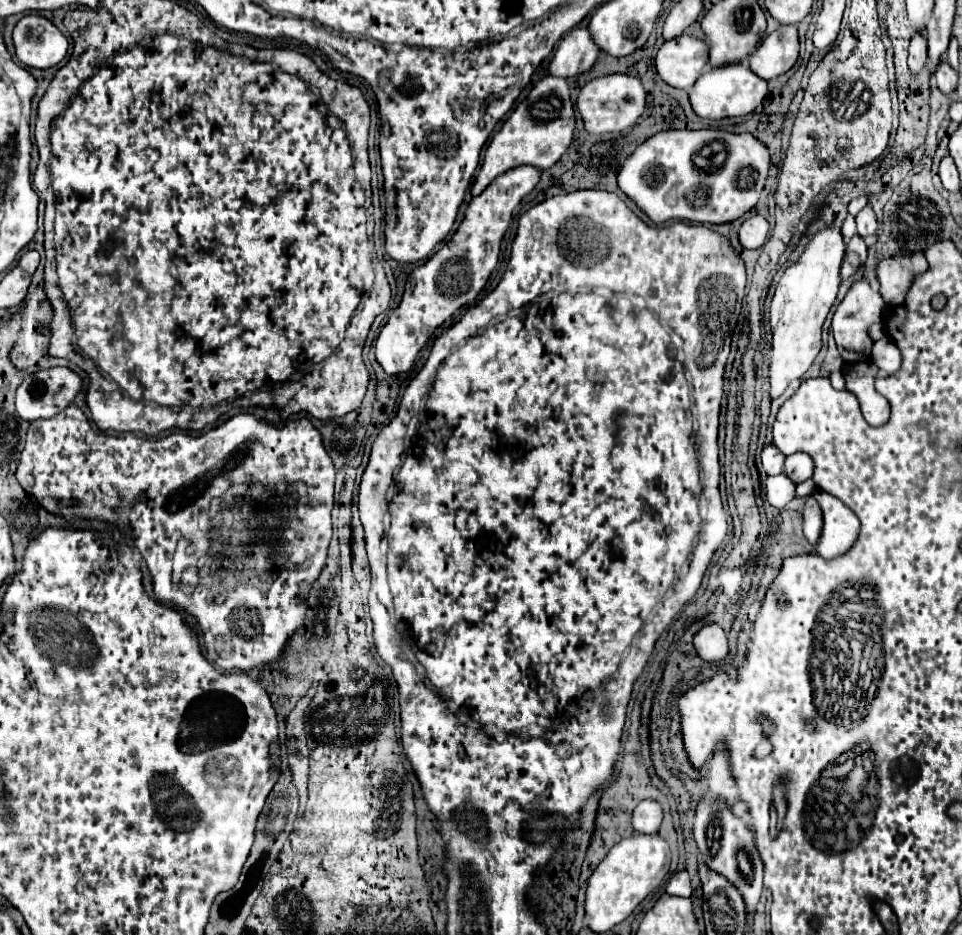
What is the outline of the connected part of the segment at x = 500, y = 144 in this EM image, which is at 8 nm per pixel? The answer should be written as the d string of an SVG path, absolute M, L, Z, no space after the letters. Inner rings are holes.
M544 76L528 94L526 100L522 100L510 118L504 122L504 126L494 134L492 142L486 148L482 168L474 180L472 194L478 196L496 176L504 174L506 170L518 166L518 164L534 164L540 170L546 170L554 166L562 154L568 150L576 128L576 112L570 98L570 86L566 78L560 76Z

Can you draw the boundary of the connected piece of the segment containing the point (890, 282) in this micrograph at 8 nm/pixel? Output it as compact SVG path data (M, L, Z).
M906 254L904 258L888 258L882 260L876 268L880 280L880 294L890 304L904 304L906 294L920 274L928 270L928 262L924 254Z

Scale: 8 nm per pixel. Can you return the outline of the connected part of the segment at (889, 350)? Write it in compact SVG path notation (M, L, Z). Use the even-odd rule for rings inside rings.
M884 336L882 340L878 340L874 344L874 364L880 368L880 370L886 370L888 374L894 374L898 368L900 368L900 350L898 346L888 338Z

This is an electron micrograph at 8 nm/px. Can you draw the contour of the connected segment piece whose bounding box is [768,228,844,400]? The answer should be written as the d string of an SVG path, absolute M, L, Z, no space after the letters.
M824 228L810 240L810 244L806 246L800 260L786 268L786 272L784 272L784 276L782 276L778 288L776 288L776 294L772 298L770 316L768 316L770 326L772 326L772 334L774 334L772 348L770 348L770 354L768 354L768 360L770 360L770 396L772 396L772 400L786 390L786 386L792 378L802 378L804 372L810 368L810 364L814 362L814 358L820 352L822 326L824 326L824 320L826 320L834 300L836 300L836 292L838 292L838 286L840 286L842 256L844 256L844 240L842 240L840 230L838 228Z

